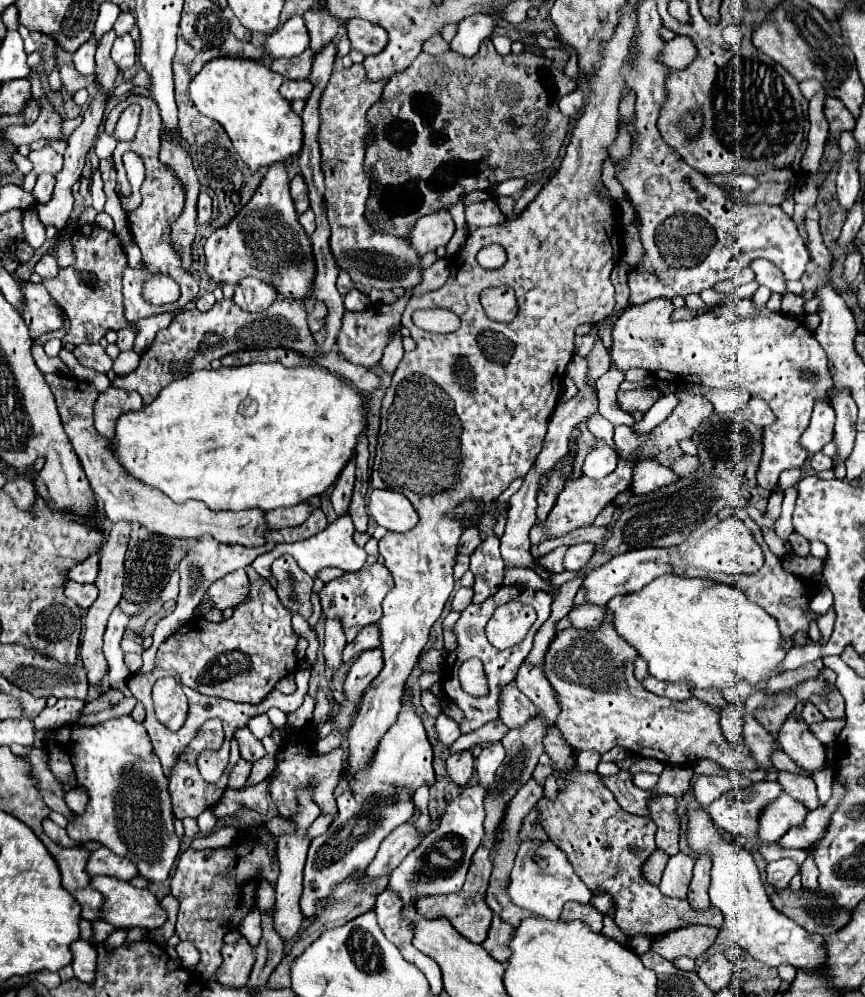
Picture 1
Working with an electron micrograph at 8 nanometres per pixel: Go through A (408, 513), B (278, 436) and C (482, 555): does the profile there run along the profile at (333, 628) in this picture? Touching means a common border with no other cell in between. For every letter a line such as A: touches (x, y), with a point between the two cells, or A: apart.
A: apart
B: apart
C: apart

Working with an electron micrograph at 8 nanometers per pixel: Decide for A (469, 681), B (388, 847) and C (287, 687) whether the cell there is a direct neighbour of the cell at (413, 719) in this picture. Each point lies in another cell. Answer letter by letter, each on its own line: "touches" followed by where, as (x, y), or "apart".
A: apart
B: touches (381, 843)
C: apart

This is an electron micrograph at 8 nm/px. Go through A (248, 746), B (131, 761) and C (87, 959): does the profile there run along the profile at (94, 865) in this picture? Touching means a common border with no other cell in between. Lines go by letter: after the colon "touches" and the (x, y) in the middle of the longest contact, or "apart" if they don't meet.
A: apart
B: touches (122, 856)
C: apart

